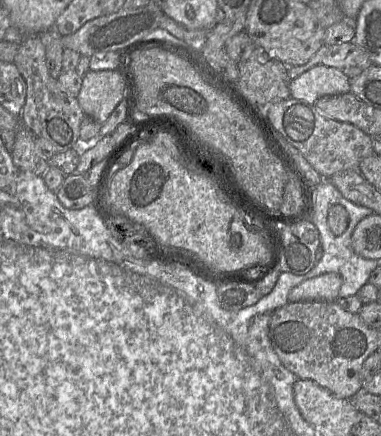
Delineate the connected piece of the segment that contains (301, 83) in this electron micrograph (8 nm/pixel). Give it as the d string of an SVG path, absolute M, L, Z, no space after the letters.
M316 65L289 84L290 96L308 104L323 96L340 95L350 92L350 79L339 69Z

